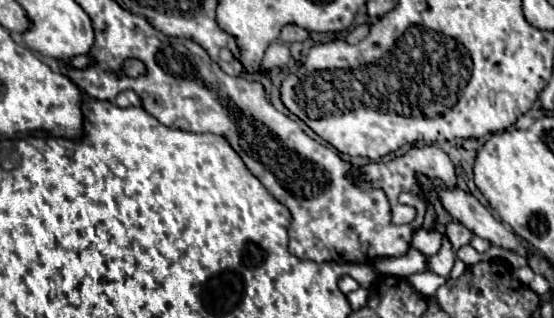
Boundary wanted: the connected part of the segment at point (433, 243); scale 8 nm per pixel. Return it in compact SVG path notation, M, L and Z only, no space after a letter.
M418 230L414 232L412 244L416 244L416 248L420 248L420 252L424 252L426 256L434 256L440 250L440 240L442 234L436 230Z

